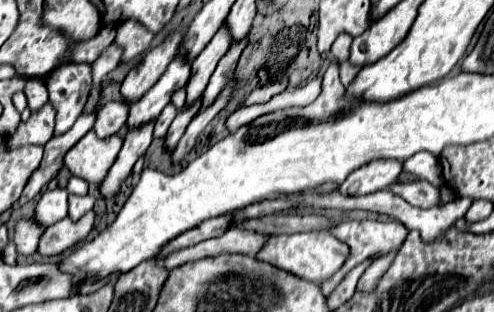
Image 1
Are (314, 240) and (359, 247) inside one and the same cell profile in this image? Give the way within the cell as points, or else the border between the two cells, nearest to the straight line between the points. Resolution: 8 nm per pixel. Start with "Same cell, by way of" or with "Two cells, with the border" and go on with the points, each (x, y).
Two cells, with the border (319, 284), (319, 282), (329, 279), (340, 269), (349, 253), (348, 246), (338, 241), (329, 230)

